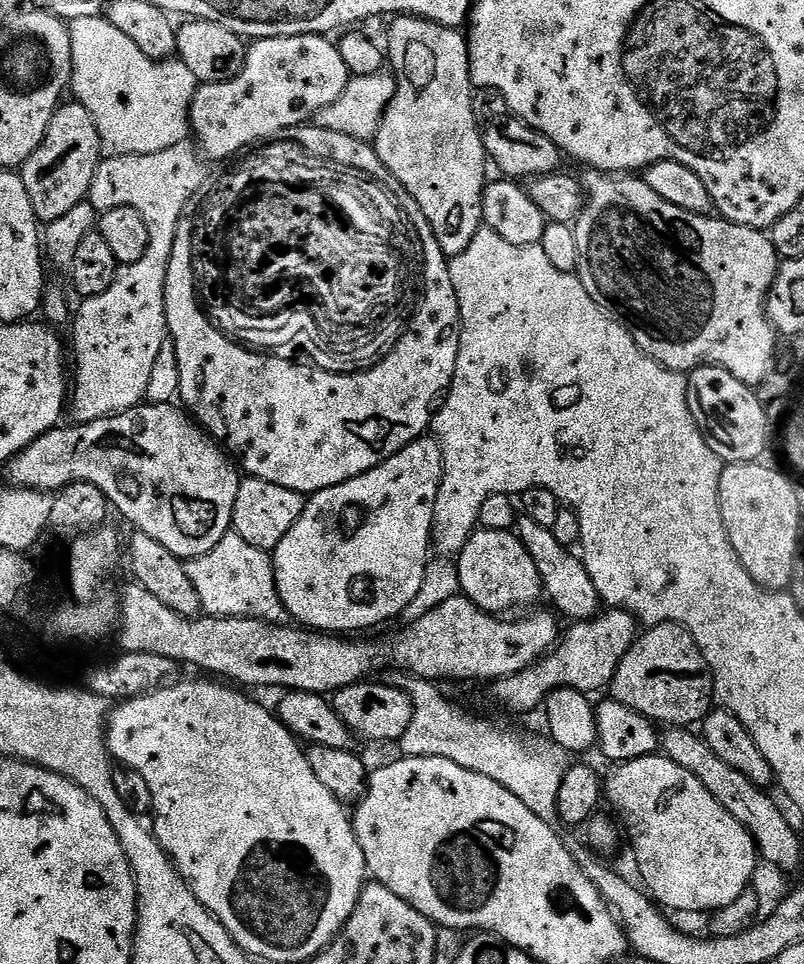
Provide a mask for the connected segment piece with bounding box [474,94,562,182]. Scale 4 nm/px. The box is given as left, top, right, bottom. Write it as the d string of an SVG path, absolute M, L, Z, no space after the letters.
M488 94L485 100L477 99L476 123L480 125L480 137L484 143L484 150L488 153L489 161L501 168L505 177L517 182L527 182L534 176L545 176L557 171L561 167L562 153L550 138L541 132L535 132L530 125L513 116L508 111L508 103L499 94Z

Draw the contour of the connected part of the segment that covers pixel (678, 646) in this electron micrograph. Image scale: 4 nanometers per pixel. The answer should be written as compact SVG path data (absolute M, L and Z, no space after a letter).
M653 624L637 635L626 658L622 658L610 696L657 726L691 729L713 711L712 671L698 642L681 624Z

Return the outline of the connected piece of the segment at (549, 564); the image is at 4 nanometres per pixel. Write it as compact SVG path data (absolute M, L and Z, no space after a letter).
M521 519L518 524L518 535L526 546L530 558L534 558L534 566L538 566L542 592L545 597L549 596L552 599L551 607L561 617L569 616L569 621L572 622L593 619L601 611L602 601L598 590L594 590L594 582L590 582L590 574L583 559L564 548L562 542L554 538L551 528L538 526L538 522Z

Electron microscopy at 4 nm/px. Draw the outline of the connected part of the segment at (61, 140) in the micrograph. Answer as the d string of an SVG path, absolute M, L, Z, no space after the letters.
M75 102L61 103L54 118L50 118L46 138L22 169L26 194L30 194L37 220L47 225L54 218L62 218L62 214L70 214L74 206L85 203L101 159L98 130L94 118L90 118L90 110Z

